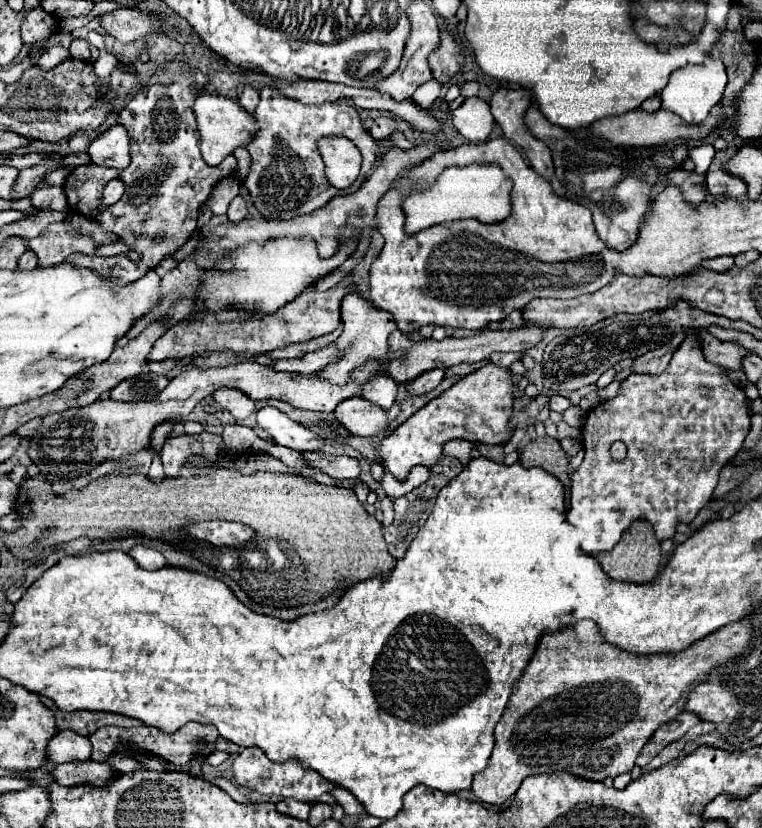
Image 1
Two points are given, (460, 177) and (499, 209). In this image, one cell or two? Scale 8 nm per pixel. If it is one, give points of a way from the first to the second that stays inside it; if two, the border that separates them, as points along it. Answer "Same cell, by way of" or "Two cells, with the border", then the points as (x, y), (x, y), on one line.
Same cell, by way of (481, 195)

